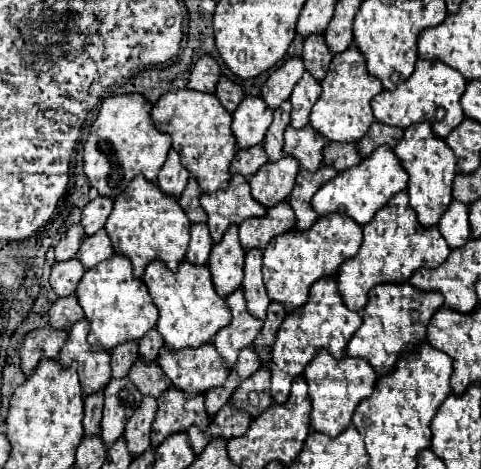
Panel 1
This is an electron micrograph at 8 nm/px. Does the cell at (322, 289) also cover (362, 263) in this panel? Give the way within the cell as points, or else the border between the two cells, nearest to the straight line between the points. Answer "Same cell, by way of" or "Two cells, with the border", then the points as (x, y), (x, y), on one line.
Two cells, with the border (336, 277), (337, 290), (339, 291), (339, 294), (341, 295), (341, 298), (343, 299), (345, 306), (359, 313)

